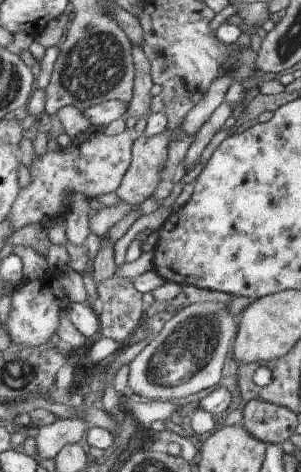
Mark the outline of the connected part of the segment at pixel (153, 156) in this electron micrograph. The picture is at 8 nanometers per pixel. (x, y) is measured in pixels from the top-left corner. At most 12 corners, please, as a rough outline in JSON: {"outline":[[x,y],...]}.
{"outline":[[134,136],[128,169],[113,191],[137,204],[160,181],[170,136]]}

